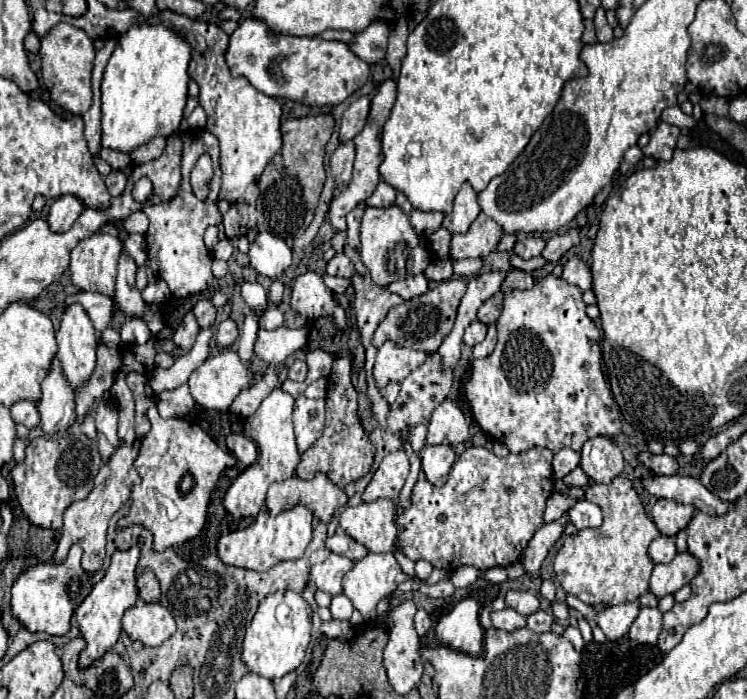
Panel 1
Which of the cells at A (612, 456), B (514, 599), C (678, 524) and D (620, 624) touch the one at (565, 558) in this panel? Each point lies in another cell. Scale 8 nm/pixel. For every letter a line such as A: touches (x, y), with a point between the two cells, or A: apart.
A: touches (609, 481)
B: apart
C: touches (654, 524)
D: touches (621, 603)

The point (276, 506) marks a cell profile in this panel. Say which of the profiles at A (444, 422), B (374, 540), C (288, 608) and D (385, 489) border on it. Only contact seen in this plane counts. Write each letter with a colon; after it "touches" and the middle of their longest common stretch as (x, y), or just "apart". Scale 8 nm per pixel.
A: apart
B: touches (341, 508)
C: apart
D: apart

